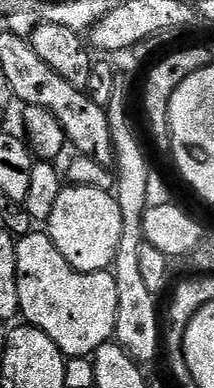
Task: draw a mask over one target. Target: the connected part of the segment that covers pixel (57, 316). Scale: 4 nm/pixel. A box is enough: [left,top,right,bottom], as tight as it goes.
[17,231,119,357]

